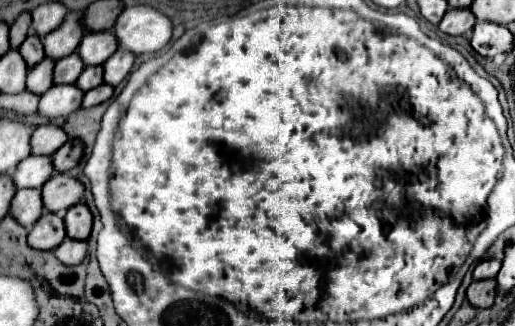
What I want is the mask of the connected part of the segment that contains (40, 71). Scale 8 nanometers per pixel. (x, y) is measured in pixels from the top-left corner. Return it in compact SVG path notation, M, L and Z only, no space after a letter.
M45 56L41 64L29 68L27 90L31 90L33 94L43 94L45 90L49 90L53 86L53 64L55 60L49 60L49 56Z

